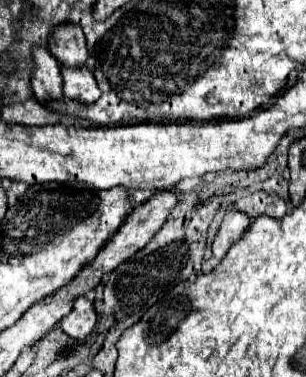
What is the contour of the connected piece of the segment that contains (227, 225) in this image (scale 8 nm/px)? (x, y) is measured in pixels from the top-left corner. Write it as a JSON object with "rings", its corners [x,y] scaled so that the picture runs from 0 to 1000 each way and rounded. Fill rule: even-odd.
{"rings":[[[742,560],[742,570],[716,602],[716,618],[696,639],[696,676],[709,687],[729,687],[735,671],[748,666],[748,655],[801,623],[814,597],[820,597],[820,586],[807,570],[781,565],[781,560]]]}

